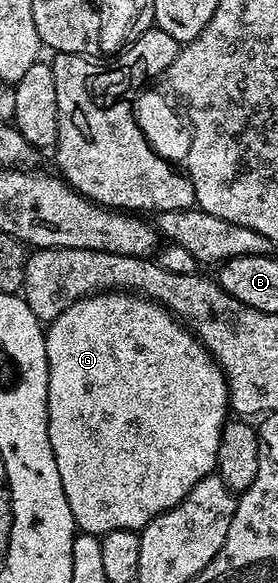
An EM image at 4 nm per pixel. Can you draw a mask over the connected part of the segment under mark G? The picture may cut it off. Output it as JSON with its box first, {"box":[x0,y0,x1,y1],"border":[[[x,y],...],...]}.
{"box":[45,290,229,538],"border":[[[112,290],[96,292],[83,300],[73,302],[69,310],[65,310],[57,319],[46,325],[45,354],[49,370],[49,386],[47,387],[47,425],[49,426],[49,446],[53,446],[53,454],[57,458],[57,474],[61,474],[61,486],[65,490],[65,498],[69,498],[69,510],[73,510],[75,527],[80,533],[102,538],[106,532],[113,530],[142,530],[153,518],[162,512],[168,512],[177,506],[201,482],[201,478],[212,475],[216,471],[217,450],[221,442],[223,426],[229,419],[229,401],[227,398],[227,380],[219,363],[208,352],[207,348],[196,336],[184,328],[170,312],[161,304],[148,300],[138,294]]]}

